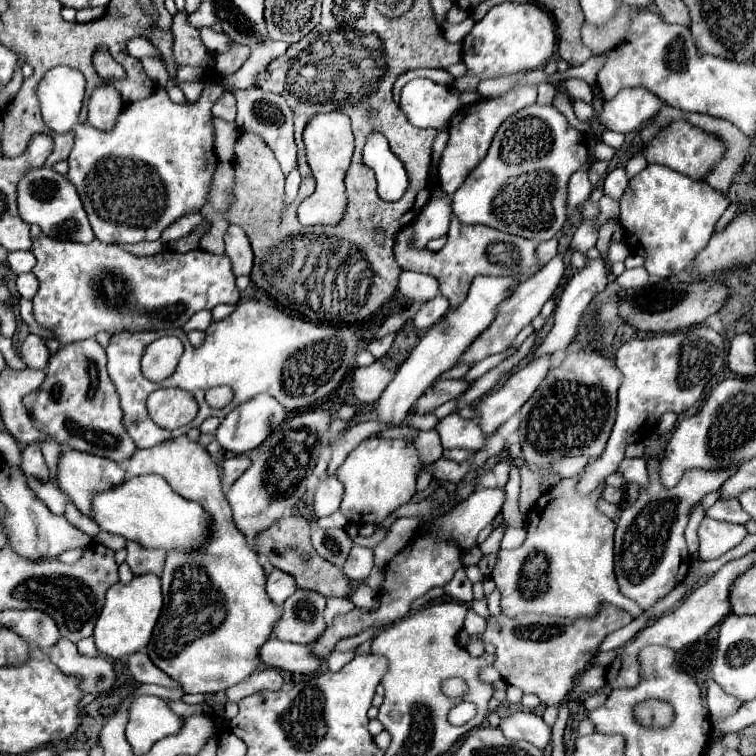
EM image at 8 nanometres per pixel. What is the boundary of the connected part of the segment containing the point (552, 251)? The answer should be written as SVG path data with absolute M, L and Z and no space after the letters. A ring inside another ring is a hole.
M551 238L551 240L541 242L541 244L537 246L537 258L539 258L539 264L547 264L555 254L557 254L557 238Z

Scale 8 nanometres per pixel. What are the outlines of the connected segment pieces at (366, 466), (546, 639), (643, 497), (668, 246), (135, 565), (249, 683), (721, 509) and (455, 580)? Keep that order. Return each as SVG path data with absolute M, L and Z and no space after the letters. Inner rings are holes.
M372 436L359 444L339 466L335 476L343 482L345 492L341 500L341 512L351 522L369 522L379 524L399 506L409 502L415 494L417 470L421 460L417 458L417 449L406 439L384 439ZM397 466L401 472L397 472Z
M601 604L601 610L593 618L559 618L559 616L537 616L525 614L519 618L491 616L487 620L487 630L481 634L483 644L495 646L493 666L499 670L507 684L521 688L525 694L537 694L541 702L547 704L543 720L553 726L557 720L559 702L567 698L573 688L573 680L597 654L603 638L623 626L627 626L633 616L611 604Z
M657 460L647 462L647 470L651 480L649 490L641 490L639 500L621 512L615 532L615 576L621 594L635 600L643 610L683 582L689 572L689 552L683 536L689 516L703 496L719 490L727 476L735 472L721 470L721 474L709 474L707 470L689 470L675 488L663 488L657 478Z
M657 164L647 166L641 174L637 174L629 182L629 188L631 188L631 194L625 194L621 200L621 226L625 228L627 244L633 248L633 242L635 242L635 254L645 258L647 272L659 278L679 274L681 270L691 266L695 256L707 246L713 234L715 222L721 218L721 214L729 206L727 196L721 192L715 192L707 182L695 182L681 172L675 172L667 166L657 166Z
M127 542L127 564L131 566L135 576L141 574L157 574L161 576L163 564L165 564L167 552L163 550L149 550L143 546L137 546L135 542Z
M265 668L265 670L255 670L245 682L231 686L229 690L225 690L227 698L231 702L239 702L245 696L251 696L255 692L261 690L279 690L283 686L283 676L279 670L275 668Z
M729 498L729 500L717 500L707 512L705 516L713 518L713 520L725 520L725 522L733 522L733 524L747 524L751 520L751 516L741 508L737 498Z
M459 568L455 572L455 576L451 578L451 582L445 584L443 588L445 588L445 594L449 594L451 598L461 600L461 602L471 602L471 598L473 598L473 590L471 590L473 584L469 582L465 568Z

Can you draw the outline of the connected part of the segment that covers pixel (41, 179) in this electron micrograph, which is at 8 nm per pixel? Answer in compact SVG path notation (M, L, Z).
M39 168L31 170L21 182L19 182L19 214L25 222L37 224L45 236L55 240L73 240L73 242L91 242L93 230L87 220L87 212L83 208L83 202L75 190L75 186L53 168Z

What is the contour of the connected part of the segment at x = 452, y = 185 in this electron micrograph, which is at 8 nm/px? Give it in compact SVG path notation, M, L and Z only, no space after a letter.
M525 84L525 86L517 86L515 90L511 90L503 96L481 98L475 104L459 108L457 114L449 120L449 140L441 154L441 162L439 162L439 170L437 170L441 190L451 196L463 184L467 174L485 158L485 154L491 146L491 140L493 140L497 128L503 124L503 120L507 116L515 114L517 110L533 104L535 98L537 98L537 84Z

